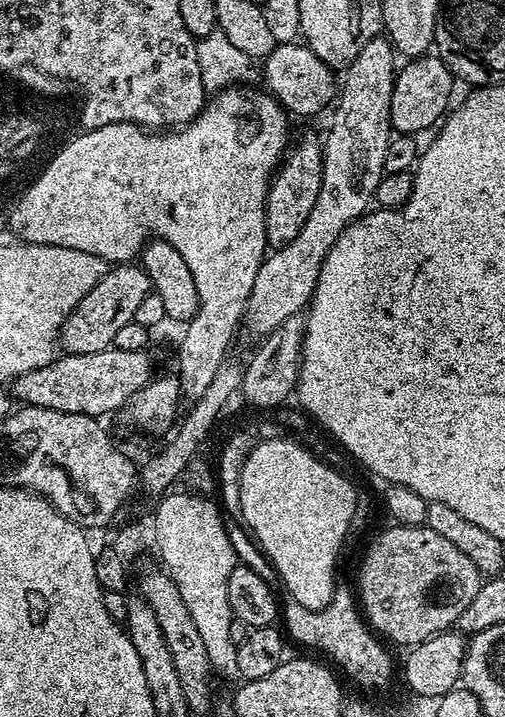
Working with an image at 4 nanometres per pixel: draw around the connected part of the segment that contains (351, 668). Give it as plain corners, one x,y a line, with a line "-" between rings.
344,586
337,587
328,605
317,612
306,610
306,606
291,598
285,601
282,604
282,628
289,641
297,640
308,648
317,648
321,657
329,656
324,658
364,688
384,688
391,682
392,656
383,648
381,637
366,623
353,589
351,592

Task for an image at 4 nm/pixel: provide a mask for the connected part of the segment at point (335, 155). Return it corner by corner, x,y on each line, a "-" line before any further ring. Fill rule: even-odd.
377,34
373,40
366,42
366,46
362,46
358,58
351,60
343,69
344,80
342,76
342,83
334,100
336,113
332,116
332,129
329,130
328,137
323,137
322,140
324,165
318,198
314,201
314,210
310,210
310,218
306,218
306,226
298,230
298,238
294,238
294,242
286,246
275,249
260,263
260,268
256,271
254,290
250,290
250,298
242,321
243,327
245,329
248,327
256,338
269,336
274,330
278,330
278,326
282,326
282,322
286,322
286,318
299,316
307,309
316,289
322,262
326,254
330,254
330,246
334,246
334,242
338,242
340,235
373,207
380,190
380,182
386,175
383,163
387,144
394,137
390,118
390,94
394,90
398,71
396,60
398,61
397,53
390,47
389,41
383,35

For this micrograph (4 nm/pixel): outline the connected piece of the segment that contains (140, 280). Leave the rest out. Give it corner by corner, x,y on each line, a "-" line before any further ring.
120,262
109,267
86,298
82,298
82,302
78,302
78,306
74,306
72,313
64,319
59,338
63,351
68,354
98,354
113,347
114,334
134,320
142,298
152,292
150,278
139,263

